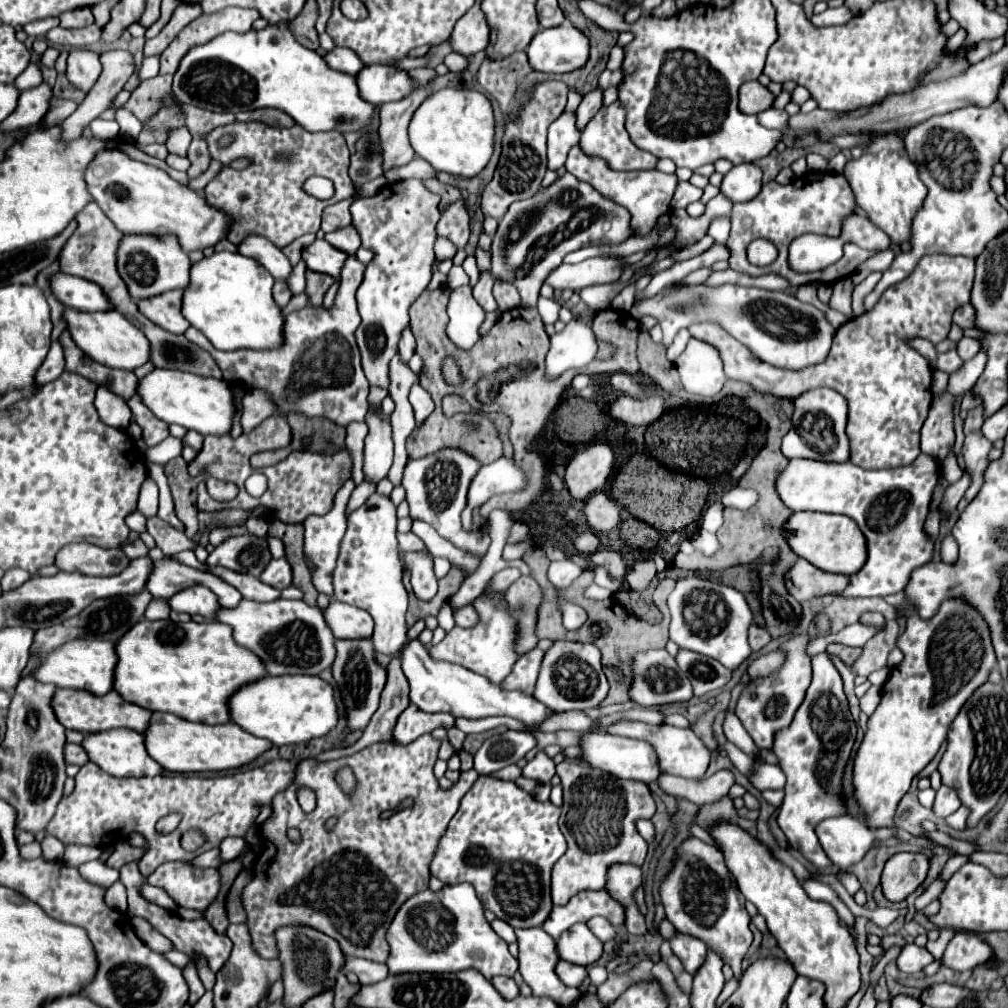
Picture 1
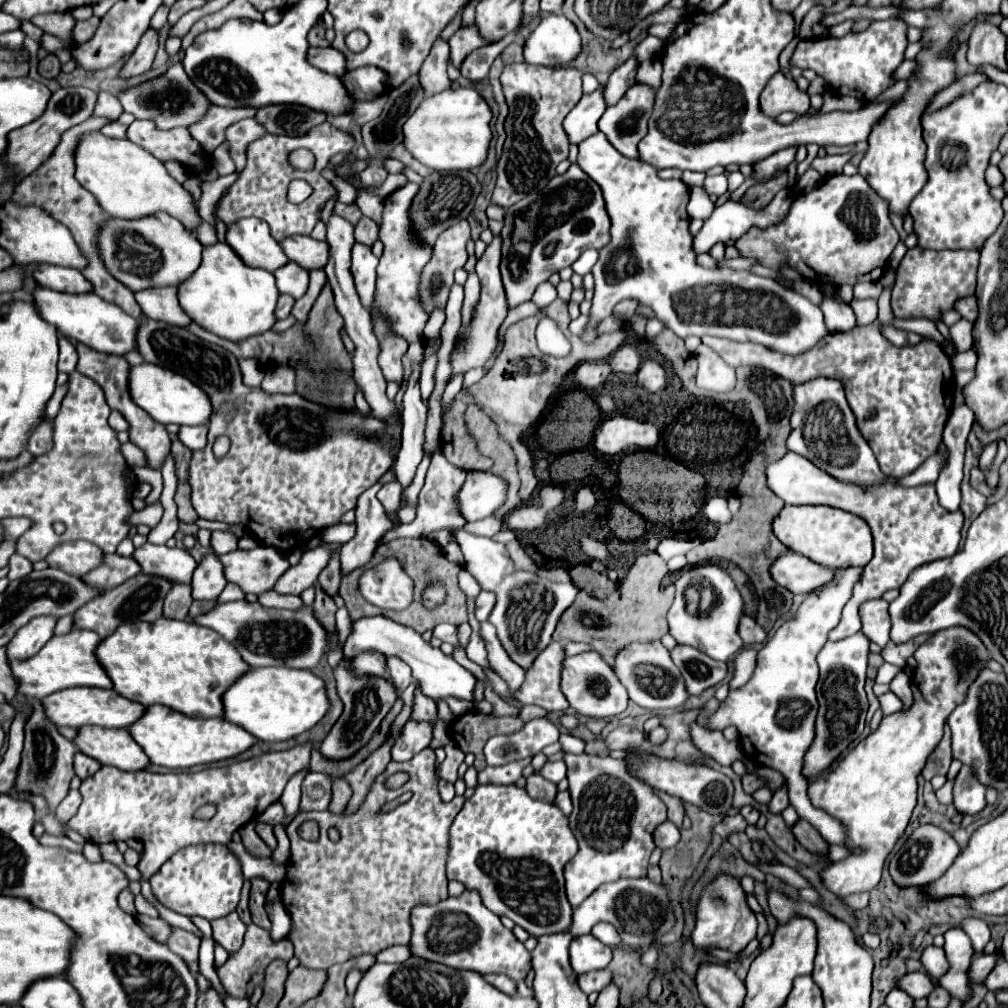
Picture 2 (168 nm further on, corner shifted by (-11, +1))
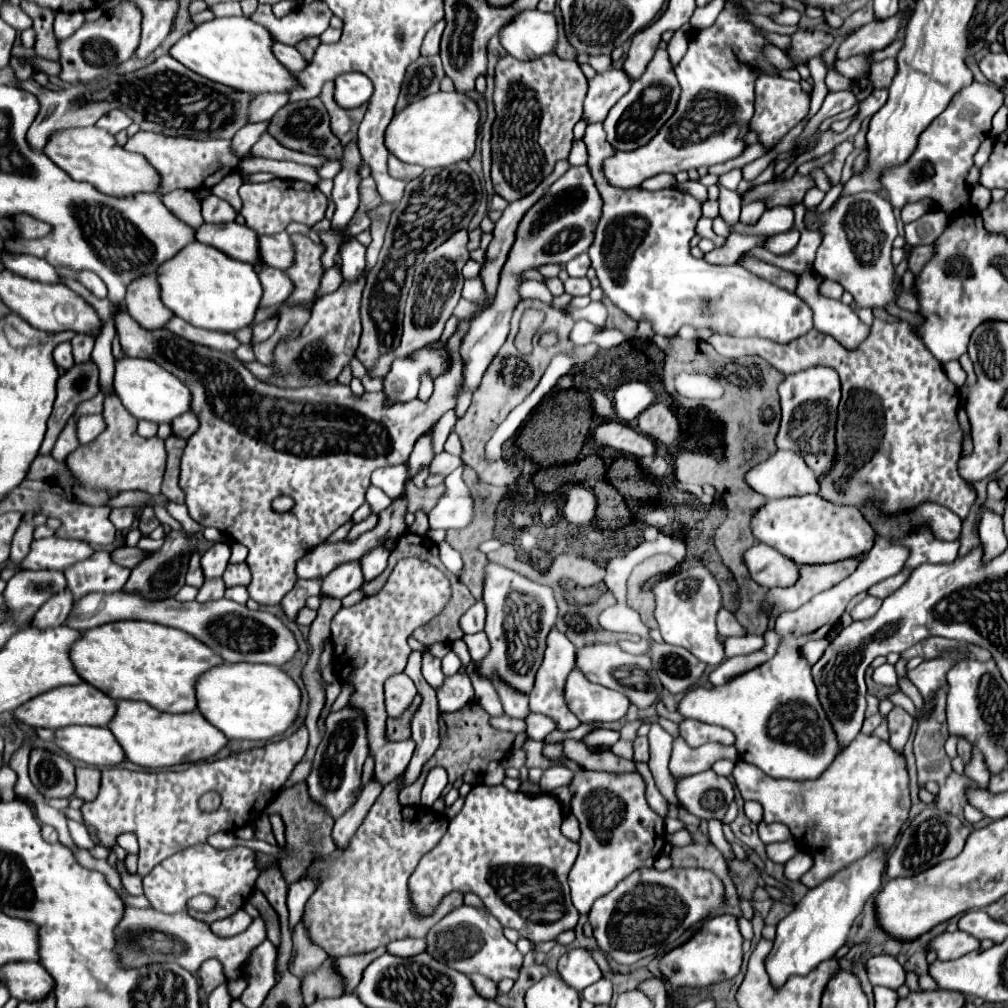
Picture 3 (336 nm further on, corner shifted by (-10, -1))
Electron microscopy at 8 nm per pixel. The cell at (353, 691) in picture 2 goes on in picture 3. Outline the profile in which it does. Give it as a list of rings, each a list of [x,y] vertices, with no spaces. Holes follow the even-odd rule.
[[[343,708],[335,714],[329,714],[325,720],[325,734],[317,748],[313,770],[307,778],[309,798],[317,804],[321,804],[327,814],[337,820],[347,812],[361,792],[361,774],[363,774],[363,762],[367,758],[367,730],[363,722],[363,714],[355,708]]]

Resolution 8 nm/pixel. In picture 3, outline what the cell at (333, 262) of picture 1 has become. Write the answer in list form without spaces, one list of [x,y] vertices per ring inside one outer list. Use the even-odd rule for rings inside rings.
[[[287,232],[259,238],[259,256],[263,256],[265,266],[285,270],[293,264],[293,254],[293,244]]]

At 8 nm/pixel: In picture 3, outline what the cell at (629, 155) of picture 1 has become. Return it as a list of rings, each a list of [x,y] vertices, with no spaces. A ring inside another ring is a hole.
[[[657,50],[645,74],[633,82],[631,90],[611,108],[607,120],[603,122],[609,144],[615,150],[635,150],[647,144],[659,132],[659,128],[673,116],[675,104],[679,102],[679,92],[681,88],[667,50]]]

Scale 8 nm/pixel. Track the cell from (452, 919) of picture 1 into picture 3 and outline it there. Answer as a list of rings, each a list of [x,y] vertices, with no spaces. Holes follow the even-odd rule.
[[[459,906],[453,912],[449,912],[437,926],[431,928],[427,934],[427,952],[435,956],[435,960],[447,964],[449,968],[463,972],[463,974],[483,974],[495,982],[503,978],[517,980],[523,956],[519,954],[517,946],[511,944],[503,936],[503,926],[495,916],[489,912],[471,908],[471,906]]]

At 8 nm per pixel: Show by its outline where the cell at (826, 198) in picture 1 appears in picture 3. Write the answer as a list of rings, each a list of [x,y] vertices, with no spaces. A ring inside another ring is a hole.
[[[875,192],[845,196],[821,216],[813,216],[813,210],[807,210],[805,224],[813,220],[823,220],[821,232],[825,234],[813,262],[815,272],[839,282],[855,298],[857,308],[887,310],[887,304],[897,298],[899,286],[895,266],[891,262],[891,246],[897,236],[897,226],[889,200]]]

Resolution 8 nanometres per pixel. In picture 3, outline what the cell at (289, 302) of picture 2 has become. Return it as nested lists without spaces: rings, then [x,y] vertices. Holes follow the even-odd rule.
[[[269,318],[257,326],[253,326],[253,336],[251,336],[251,346],[259,344],[259,342],[265,342],[277,328],[277,320],[275,318]]]

